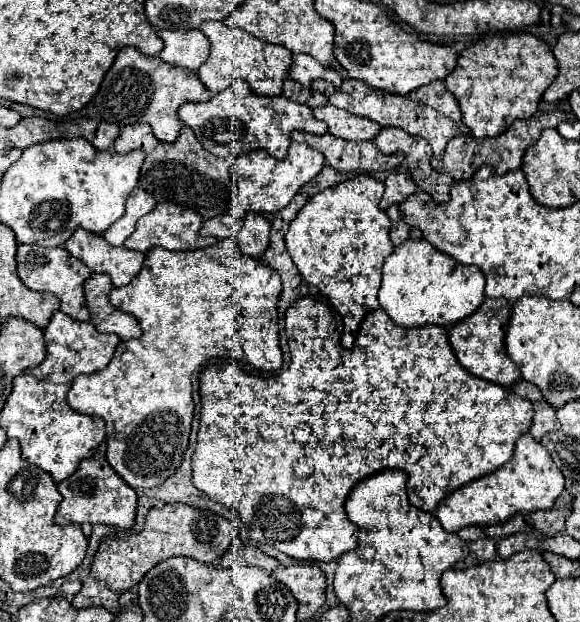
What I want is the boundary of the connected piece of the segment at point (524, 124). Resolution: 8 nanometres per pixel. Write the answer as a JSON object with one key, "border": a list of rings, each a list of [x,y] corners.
{"border":[[[535,112],[531,118],[517,120],[515,124],[511,124],[511,128],[507,132],[503,132],[501,136],[497,136],[497,138],[479,140],[479,138],[473,138],[473,136],[457,136],[447,146],[445,156],[441,160],[431,162],[431,164],[439,172],[453,176],[453,180],[469,180],[469,178],[473,178],[475,170],[479,170],[479,166],[483,166],[483,164],[493,166],[497,172],[519,170],[525,150],[539,140],[539,136],[541,136],[541,132],[545,128],[555,128],[561,120],[563,120],[561,112]]]}

